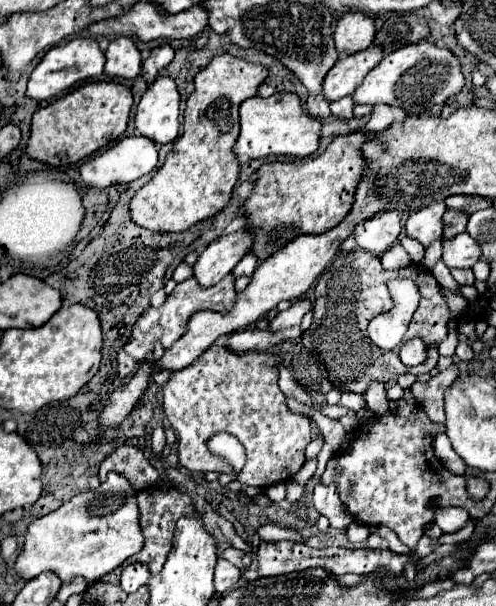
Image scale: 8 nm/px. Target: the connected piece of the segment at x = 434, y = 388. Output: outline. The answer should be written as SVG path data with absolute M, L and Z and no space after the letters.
M451 365L447 371L433 375L427 381L417 381L411 387L411 395L415 399L415 405L425 411L425 415L433 423L443 423L445 421L445 411L443 411L443 393L445 389L455 381L459 375L459 369Z

